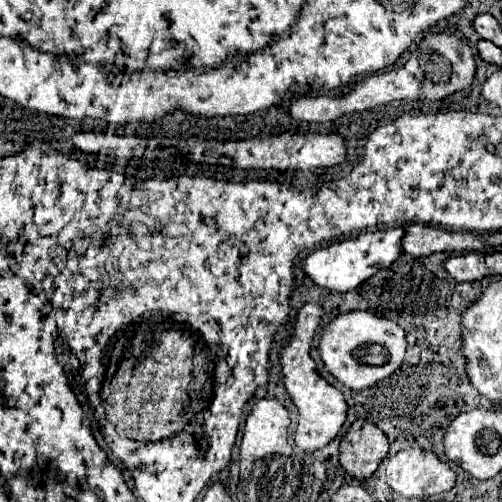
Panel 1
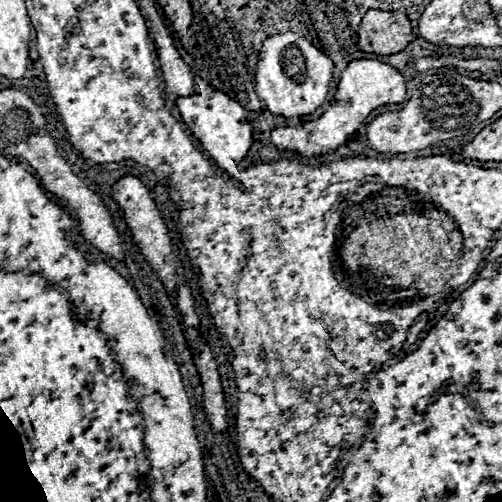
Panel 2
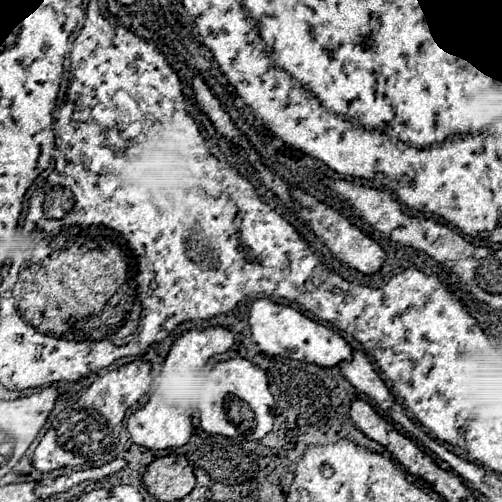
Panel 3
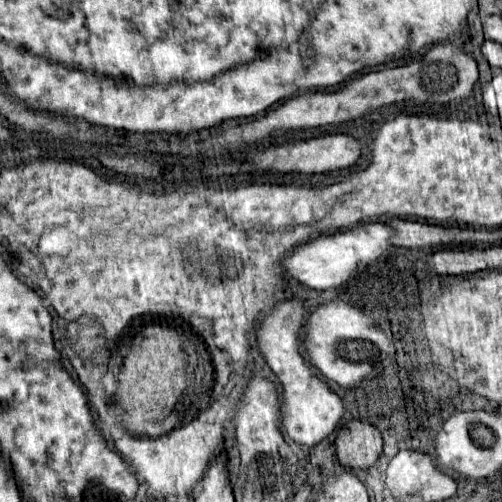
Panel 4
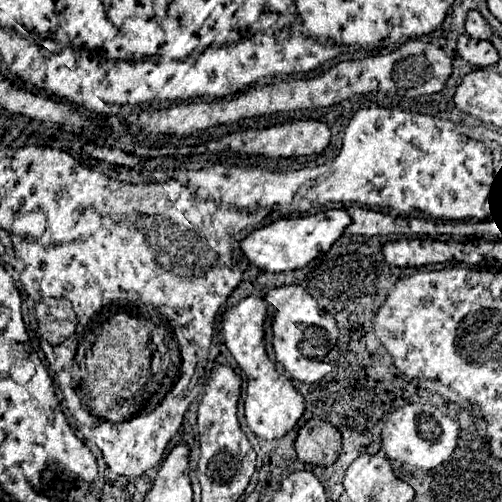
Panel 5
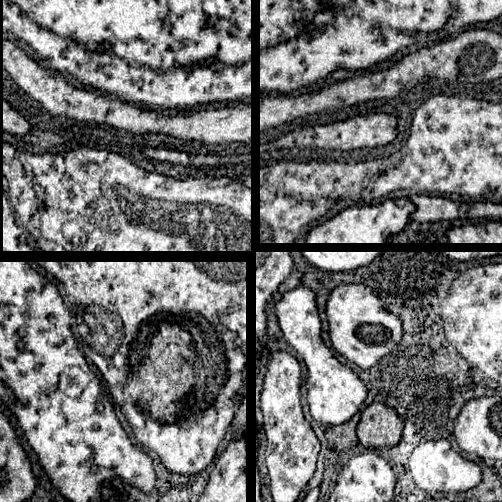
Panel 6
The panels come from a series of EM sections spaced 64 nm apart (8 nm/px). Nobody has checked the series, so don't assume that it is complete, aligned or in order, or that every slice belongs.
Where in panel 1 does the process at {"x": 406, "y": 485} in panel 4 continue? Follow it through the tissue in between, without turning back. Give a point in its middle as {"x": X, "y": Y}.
{"x": 415, "y": 474}

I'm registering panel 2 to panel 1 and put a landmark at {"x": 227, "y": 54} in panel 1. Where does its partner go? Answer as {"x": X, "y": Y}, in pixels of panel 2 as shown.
{"x": 80, "y": 327}

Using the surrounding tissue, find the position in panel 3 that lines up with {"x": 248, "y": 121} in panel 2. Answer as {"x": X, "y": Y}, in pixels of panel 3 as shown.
{"x": 263, "y": 347}

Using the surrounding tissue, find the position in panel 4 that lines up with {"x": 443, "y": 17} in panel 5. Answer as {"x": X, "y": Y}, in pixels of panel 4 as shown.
{"x": 467, "y": 23}

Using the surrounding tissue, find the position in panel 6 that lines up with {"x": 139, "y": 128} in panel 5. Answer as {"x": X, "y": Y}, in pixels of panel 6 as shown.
{"x": 198, "y": 135}

